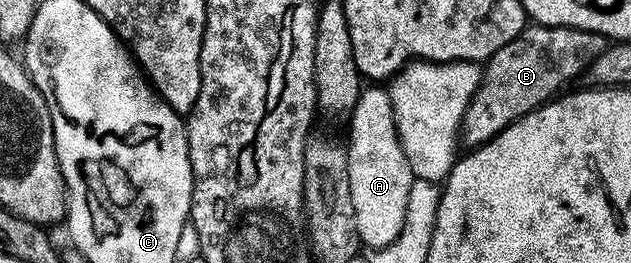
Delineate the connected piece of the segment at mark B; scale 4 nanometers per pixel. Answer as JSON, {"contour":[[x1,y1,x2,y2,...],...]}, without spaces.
{"contour":[[525,25,518,37,498,48,498,52,487,59,483,67,484,79,464,113,460,142,468,148,485,146,507,126,571,87,571,82,591,68,609,45,609,39,593,30,579,30,573,26]]}

